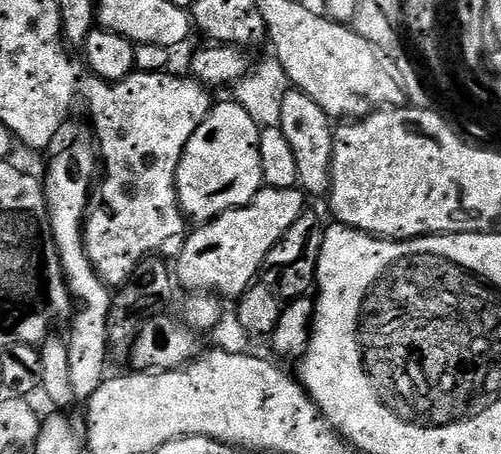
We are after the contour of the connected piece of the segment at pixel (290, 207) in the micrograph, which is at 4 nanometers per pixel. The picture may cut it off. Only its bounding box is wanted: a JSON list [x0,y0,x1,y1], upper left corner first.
[177,187,305,299]

